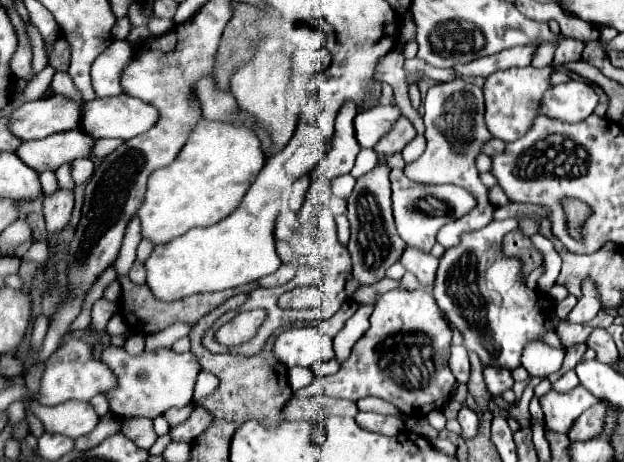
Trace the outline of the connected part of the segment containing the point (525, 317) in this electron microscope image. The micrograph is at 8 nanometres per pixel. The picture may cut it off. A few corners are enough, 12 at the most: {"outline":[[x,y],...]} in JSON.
{"outline":[[516,219],[442,255],[440,311],[488,367],[516,369],[548,295],[500,251]]}

